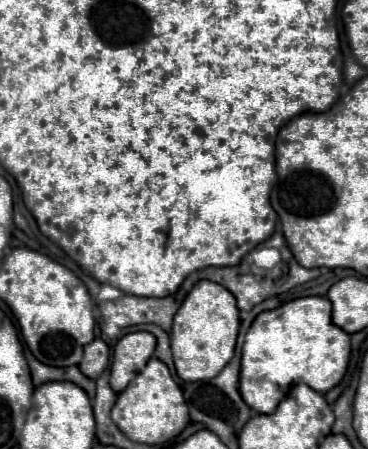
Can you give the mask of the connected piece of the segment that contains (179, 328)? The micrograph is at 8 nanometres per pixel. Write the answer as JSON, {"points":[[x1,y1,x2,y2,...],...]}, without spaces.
{"points":[[200,280,186,296,184,304,174,316,172,354,174,354,176,374,184,382,210,380,218,376,218,372,234,356,238,324,240,322,238,322,236,298,224,286,210,280]]}

